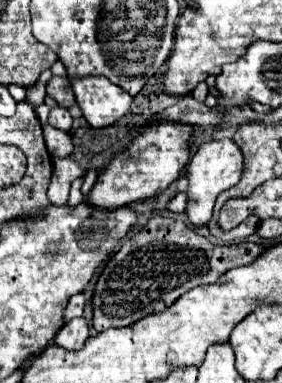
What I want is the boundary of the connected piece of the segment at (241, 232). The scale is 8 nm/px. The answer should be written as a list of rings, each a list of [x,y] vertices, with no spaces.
[[[213,216],[213,220],[209,222],[211,226],[211,234],[221,238],[221,240],[227,240],[227,242],[233,242],[233,240],[239,240],[239,238],[247,238],[249,234],[253,234],[257,230],[257,224],[259,224],[259,218],[257,216],[249,216],[247,220],[243,220],[237,228],[233,230],[221,230],[219,224],[217,224],[217,218]]]

